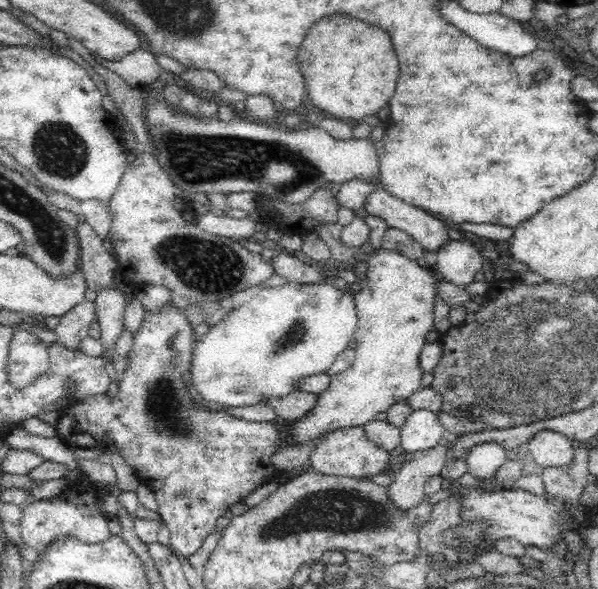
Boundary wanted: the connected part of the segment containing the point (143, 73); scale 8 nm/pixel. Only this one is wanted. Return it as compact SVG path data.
M147 51L129 53L129 55L125 55L119 61L109 61L99 57L99 55L90 54L97 63L102 66L103 63L107 63L106 68L120 75L121 78L126 79L126 82L130 84L144 83L147 85L165 77L160 70L159 64L155 61L155 55L147 53Z

